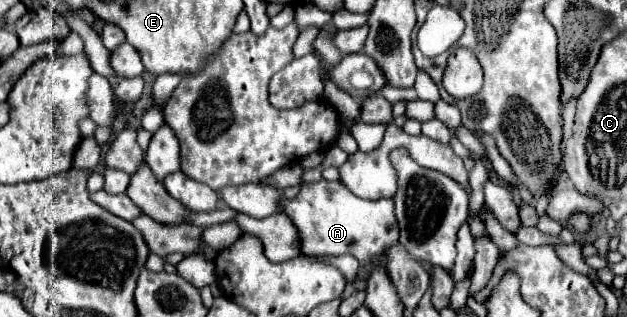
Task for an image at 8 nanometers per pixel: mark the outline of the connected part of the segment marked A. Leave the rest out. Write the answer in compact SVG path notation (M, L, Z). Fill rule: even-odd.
M319 180L317 184L301 186L301 192L287 202L281 202L283 212L295 220L305 254L351 254L361 264L373 264L391 242L399 242L399 226L393 212L393 200L363 200L347 190L343 182Z

